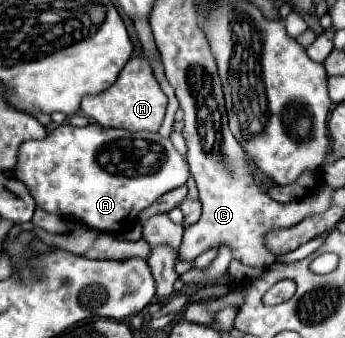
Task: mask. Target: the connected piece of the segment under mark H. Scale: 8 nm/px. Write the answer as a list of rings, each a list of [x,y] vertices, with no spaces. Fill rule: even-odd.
[[[132,57],[124,65],[124,69],[120,71],[112,87],[102,91],[100,95],[82,99],[82,111],[88,119],[94,119],[96,123],[104,127],[120,127],[132,133],[134,131],[154,131],[156,133],[164,121],[166,105],[168,105],[168,99],[162,93],[158,81],[154,79],[146,57]]]

